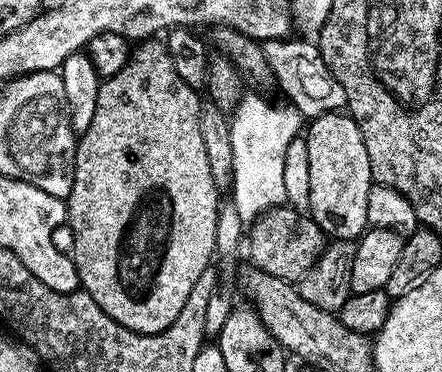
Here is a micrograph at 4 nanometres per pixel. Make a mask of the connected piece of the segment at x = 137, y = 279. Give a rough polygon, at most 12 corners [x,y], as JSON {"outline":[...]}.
{"outline":[[153,37],[98,89],[80,287],[158,335],[216,254],[201,96]]}

